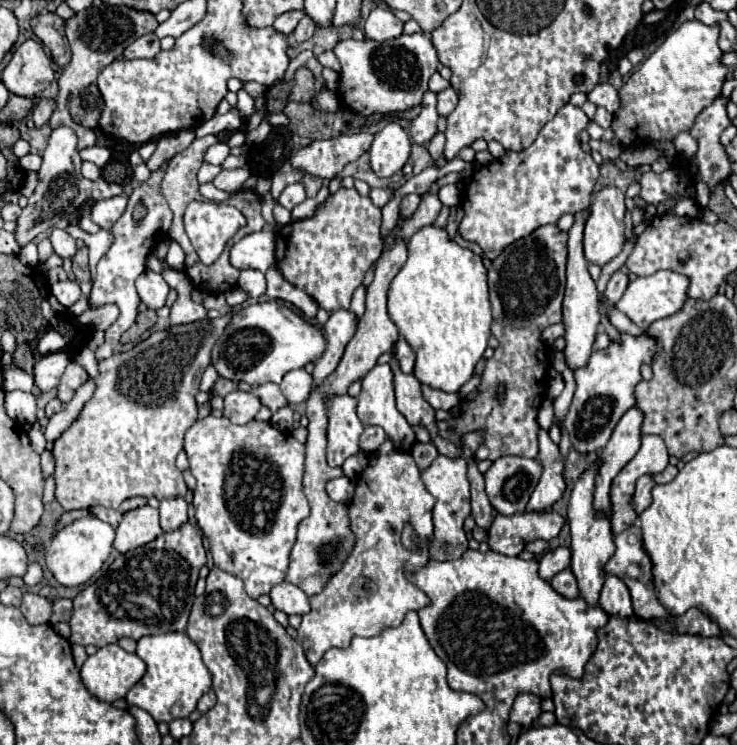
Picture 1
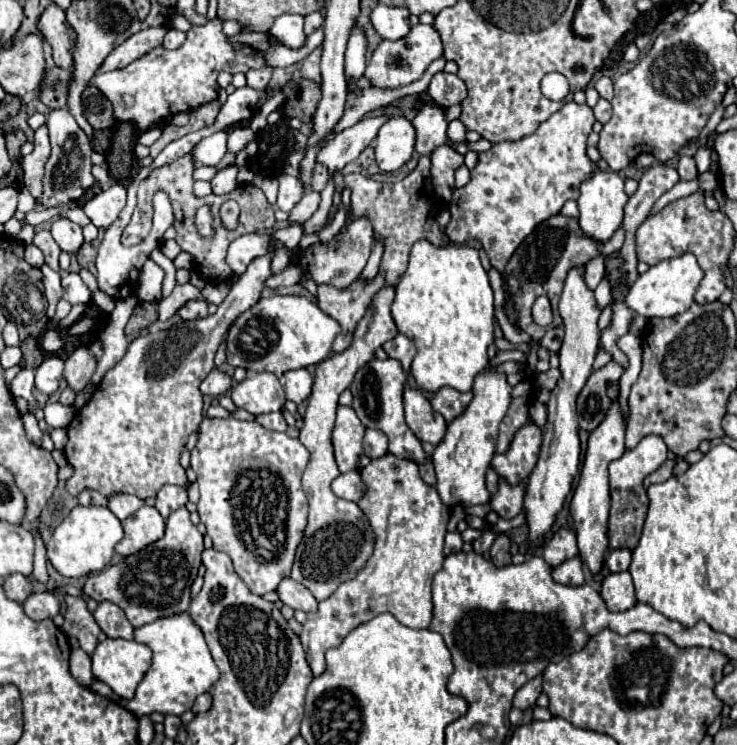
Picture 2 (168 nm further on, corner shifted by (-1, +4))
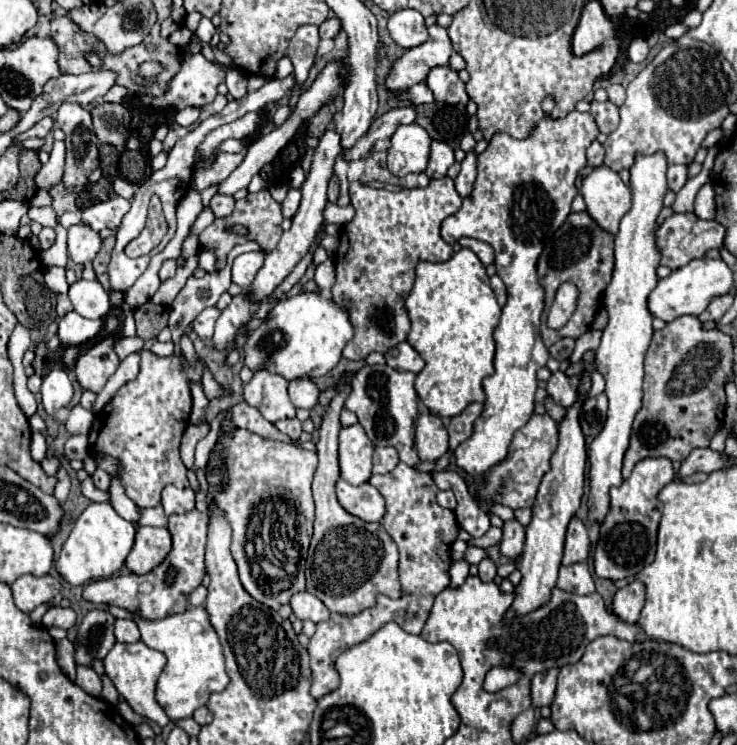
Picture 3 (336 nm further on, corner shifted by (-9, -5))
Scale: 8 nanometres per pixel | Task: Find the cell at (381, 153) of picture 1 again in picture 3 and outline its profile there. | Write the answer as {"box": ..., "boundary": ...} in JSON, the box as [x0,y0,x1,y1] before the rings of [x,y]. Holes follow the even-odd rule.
{"box":[388,124,432,178],"boundary":[[[418,124],[398,126],[388,150],[388,166],[394,176],[404,178],[414,172],[420,174],[428,166],[432,138]]]}

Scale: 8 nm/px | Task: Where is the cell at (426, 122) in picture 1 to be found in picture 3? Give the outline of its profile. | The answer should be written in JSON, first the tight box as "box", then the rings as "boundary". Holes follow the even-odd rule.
{"box":[426,142,454,180],"boundary":[[[432,142],[432,154],[430,154],[430,162],[428,162],[428,168],[426,168],[426,174],[430,180],[438,180],[438,178],[444,178],[448,168],[454,164],[454,150],[444,144],[444,142]]]}

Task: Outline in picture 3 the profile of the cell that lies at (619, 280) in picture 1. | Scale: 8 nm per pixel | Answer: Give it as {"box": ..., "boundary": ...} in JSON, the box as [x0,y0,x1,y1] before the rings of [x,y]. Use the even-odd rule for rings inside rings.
{"box":[668,164,688,192],"boundary":[[[670,164],[668,166],[668,188],[678,192],[688,180],[688,166],[678,166],[678,164]]]}

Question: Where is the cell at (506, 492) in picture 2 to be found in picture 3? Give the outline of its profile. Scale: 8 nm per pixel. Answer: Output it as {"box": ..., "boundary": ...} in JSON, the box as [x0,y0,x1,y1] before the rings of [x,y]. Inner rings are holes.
{"box":[500,520,524,560],"boundary":[[[510,520],[504,522],[504,538],[500,542],[500,554],[516,560],[522,556],[522,548],[524,548],[524,526],[518,520]]]}

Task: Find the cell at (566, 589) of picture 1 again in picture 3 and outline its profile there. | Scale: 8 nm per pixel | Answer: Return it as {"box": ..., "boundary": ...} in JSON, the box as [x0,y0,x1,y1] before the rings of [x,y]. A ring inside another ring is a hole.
{"box":[558,562,594,594],"boundary":[[[576,562],[570,566],[560,566],[558,588],[572,592],[572,594],[592,594],[594,592],[594,580],[590,576],[588,564]]]}

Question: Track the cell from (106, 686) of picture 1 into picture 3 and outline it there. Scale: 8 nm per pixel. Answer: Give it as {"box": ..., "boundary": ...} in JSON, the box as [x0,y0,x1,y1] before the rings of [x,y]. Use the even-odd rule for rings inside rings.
{"box":[104,640,170,726],"boundary":[[[142,640],[132,642],[132,644],[120,644],[116,642],[114,648],[108,652],[106,660],[104,660],[104,668],[106,668],[106,676],[114,682],[116,690],[120,696],[124,696],[124,700],[132,706],[132,710],[140,716],[146,716],[148,720],[166,726],[170,720],[166,718],[164,708],[156,702],[154,692],[156,692],[156,680],[160,676],[160,672],[166,666],[166,656],[154,648],[148,648]]]}

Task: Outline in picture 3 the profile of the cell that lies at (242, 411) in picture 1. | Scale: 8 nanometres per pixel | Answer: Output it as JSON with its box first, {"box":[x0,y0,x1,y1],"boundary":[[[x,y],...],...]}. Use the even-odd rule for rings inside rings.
{"box":[244,370,296,420],"boundary":[[[258,370],[252,380],[244,384],[244,400],[258,408],[266,420],[286,420],[296,416],[296,408],[288,398],[288,380],[280,374]]]}

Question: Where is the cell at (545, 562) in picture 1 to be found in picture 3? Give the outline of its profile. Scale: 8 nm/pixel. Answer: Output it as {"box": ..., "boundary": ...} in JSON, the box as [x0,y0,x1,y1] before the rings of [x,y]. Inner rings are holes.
{"box":[562,516,590,564],"boundary":[[[574,516],[568,524],[566,530],[566,544],[564,544],[564,558],[562,564],[574,564],[574,562],[584,562],[590,552],[590,538],[588,538],[588,528],[584,522]]]}

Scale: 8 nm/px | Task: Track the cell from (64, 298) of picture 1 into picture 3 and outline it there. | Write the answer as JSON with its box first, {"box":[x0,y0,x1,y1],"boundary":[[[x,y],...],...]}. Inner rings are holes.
{"box":[68,280,110,318],"boundary":[[[76,280],[68,292],[74,310],[84,318],[102,318],[110,312],[108,292],[98,280]]]}

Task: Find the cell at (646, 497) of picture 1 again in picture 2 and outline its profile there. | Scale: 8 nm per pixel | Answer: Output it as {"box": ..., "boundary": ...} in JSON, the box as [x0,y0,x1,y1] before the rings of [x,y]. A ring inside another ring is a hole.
{"box":[644,461,676,489],"boundary":[[[666,461],[666,463],[658,469],[658,471],[650,473],[650,475],[644,479],[644,487],[648,489],[648,487],[650,487],[653,483],[666,481],[672,477],[672,467],[674,467],[674,463],[676,463],[676,461]]]}

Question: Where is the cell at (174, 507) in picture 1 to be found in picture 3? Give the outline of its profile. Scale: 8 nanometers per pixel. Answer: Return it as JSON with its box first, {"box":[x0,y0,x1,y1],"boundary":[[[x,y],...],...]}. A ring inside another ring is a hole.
{"box":[162,486,194,514],"boundary":[[[166,486],[162,490],[162,506],[164,512],[170,514],[184,514],[194,508],[194,490],[188,488],[176,488],[176,486]]]}

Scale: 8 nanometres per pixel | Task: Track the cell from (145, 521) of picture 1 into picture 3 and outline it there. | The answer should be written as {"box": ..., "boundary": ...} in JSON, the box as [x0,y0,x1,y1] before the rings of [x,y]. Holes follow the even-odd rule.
{"box":[126,526,172,574],"boundary":[[[154,526],[138,528],[136,544],[132,546],[126,558],[126,566],[134,574],[148,574],[158,564],[162,564],[170,548],[172,548],[172,540],[168,528],[154,528]]]}

